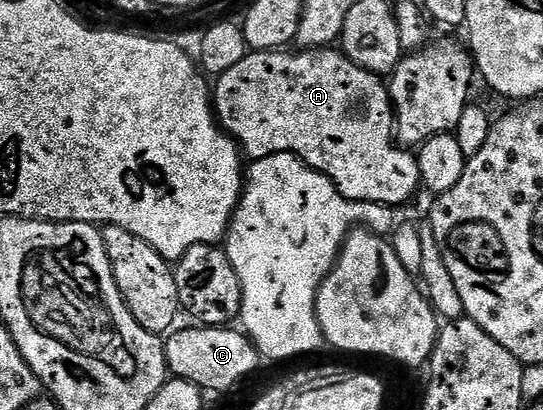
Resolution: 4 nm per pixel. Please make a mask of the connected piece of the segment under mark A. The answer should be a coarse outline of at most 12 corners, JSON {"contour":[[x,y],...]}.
{"contour":[[337,47],[247,51],[212,84],[251,161],[345,200],[422,188],[387,81]]}

